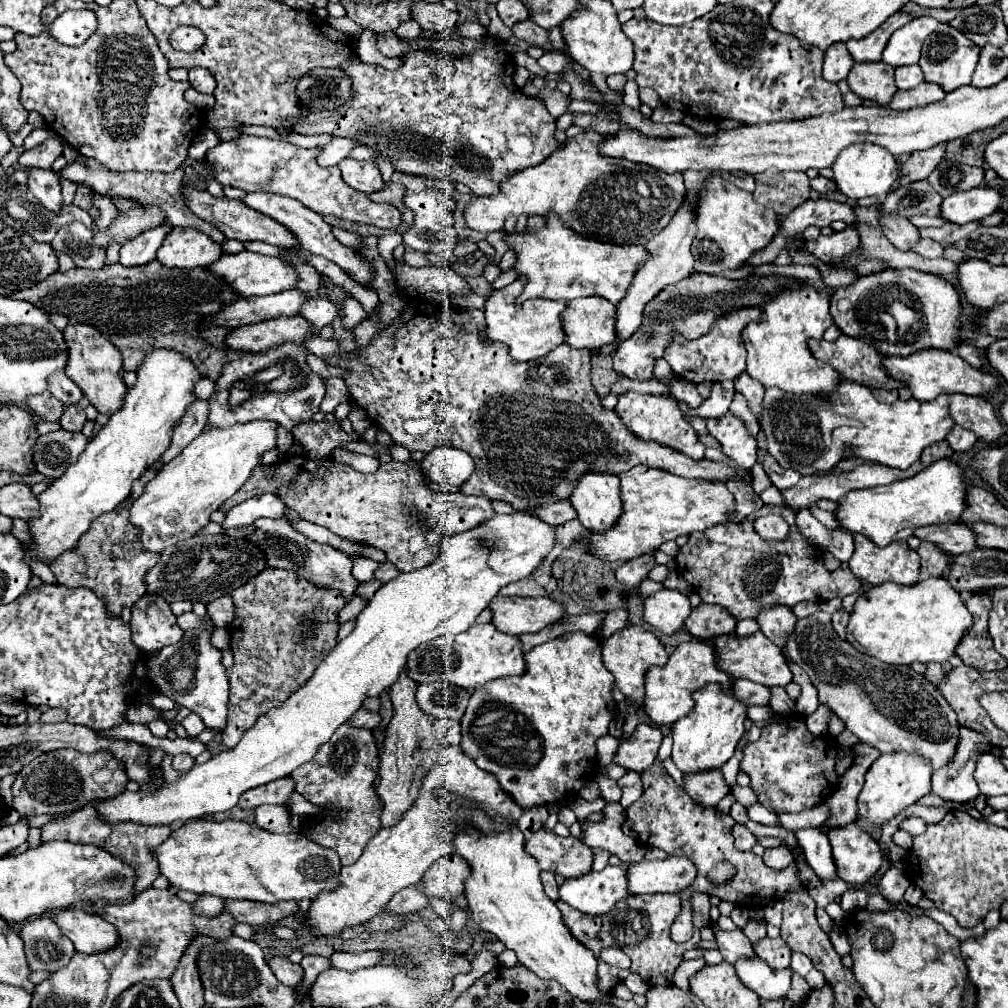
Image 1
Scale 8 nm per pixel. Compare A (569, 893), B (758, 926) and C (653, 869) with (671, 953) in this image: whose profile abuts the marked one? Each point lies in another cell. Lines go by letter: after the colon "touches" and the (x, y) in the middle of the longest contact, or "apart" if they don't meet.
A: touches (588, 914)
B: apart
C: touches (653, 893)

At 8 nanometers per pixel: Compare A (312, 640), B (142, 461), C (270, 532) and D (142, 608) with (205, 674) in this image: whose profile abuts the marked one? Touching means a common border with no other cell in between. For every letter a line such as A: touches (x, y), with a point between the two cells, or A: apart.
A: touches (228, 700)
B: apart
C: apart
D: touches (173, 643)

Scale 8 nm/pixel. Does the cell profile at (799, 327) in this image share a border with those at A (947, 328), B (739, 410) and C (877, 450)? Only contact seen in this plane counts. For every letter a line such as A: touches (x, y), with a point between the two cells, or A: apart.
A: touches (828, 310)
B: apart
C: touches (802, 393)

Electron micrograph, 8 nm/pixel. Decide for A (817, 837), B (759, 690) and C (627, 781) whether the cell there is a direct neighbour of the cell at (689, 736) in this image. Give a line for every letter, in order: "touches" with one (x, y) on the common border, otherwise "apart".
A: apart
B: touches (739, 699)
C: apart

